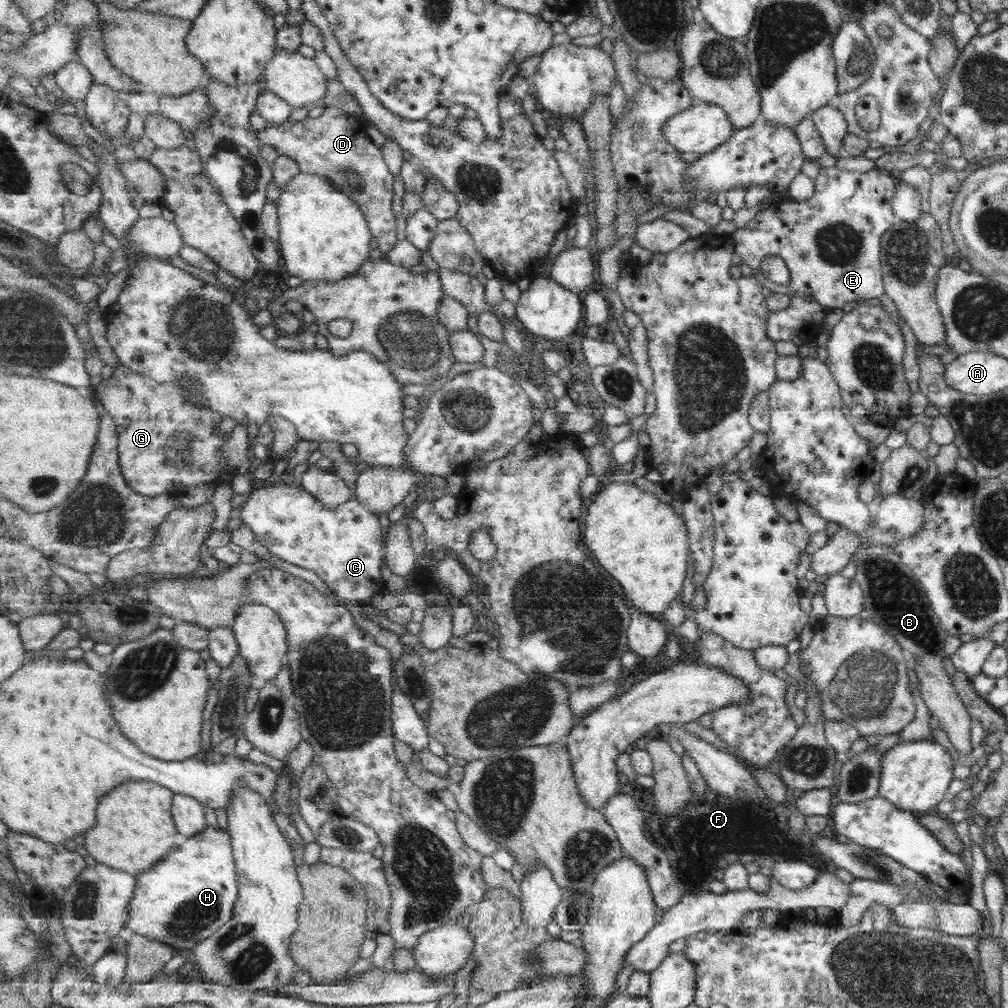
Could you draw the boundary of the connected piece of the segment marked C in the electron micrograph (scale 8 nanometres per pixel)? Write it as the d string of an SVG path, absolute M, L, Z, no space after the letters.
M281 482L275 486L255 485L248 500L241 505L242 523L255 531L257 540L275 556L291 564L312 570L323 578L328 588L341 599L353 605L363 605L375 596L385 595L387 588L383 580L383 562L386 562L386 535L381 520L367 505L357 498L335 509L325 506L314 494L302 486Z

